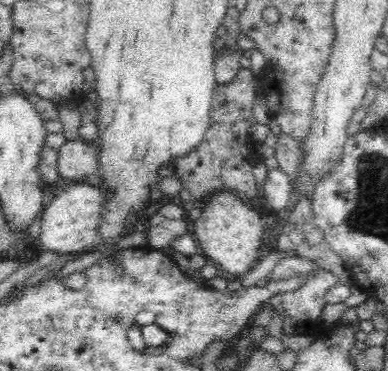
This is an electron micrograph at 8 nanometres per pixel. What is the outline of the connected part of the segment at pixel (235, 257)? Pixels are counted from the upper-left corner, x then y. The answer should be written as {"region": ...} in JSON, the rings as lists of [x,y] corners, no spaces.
{"region":[[[231,191],[220,192],[210,197],[210,202],[201,206],[201,214],[192,219],[193,237],[202,248],[202,256],[218,264],[226,274],[238,276],[248,272],[252,262],[258,260],[262,234],[264,234],[258,209],[248,201],[235,196]]]}

